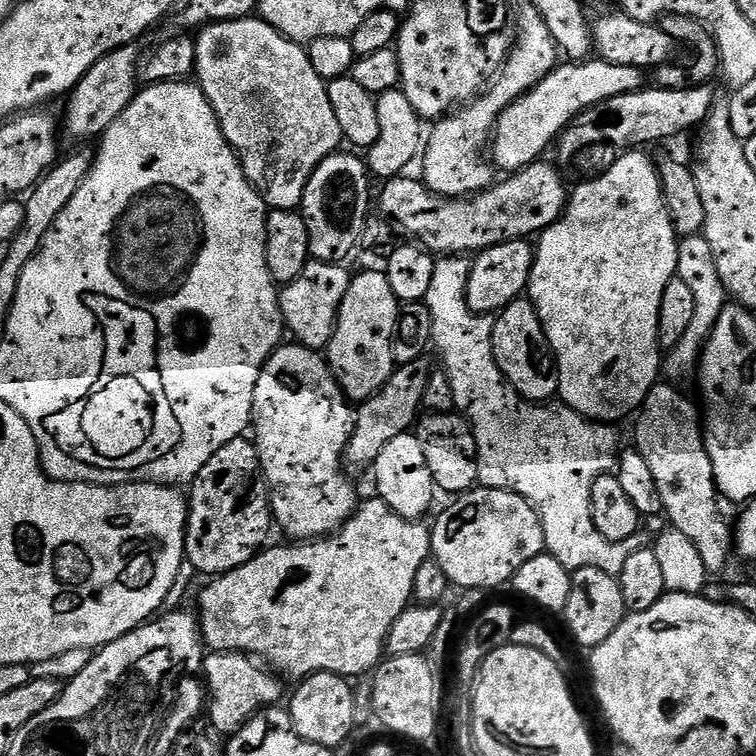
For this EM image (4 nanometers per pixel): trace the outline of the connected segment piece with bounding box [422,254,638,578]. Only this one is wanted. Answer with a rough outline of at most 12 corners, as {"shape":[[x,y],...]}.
{"shape":[[437,259],[422,303],[477,481],[521,496],[569,573],[619,578],[590,490],[616,432],[525,400],[468,305],[469,261]]}

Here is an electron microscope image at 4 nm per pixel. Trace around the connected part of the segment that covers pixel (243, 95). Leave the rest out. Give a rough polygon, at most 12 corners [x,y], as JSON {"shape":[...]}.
{"shape":[[258,16],[194,74],[269,209],[343,143],[307,49]]}

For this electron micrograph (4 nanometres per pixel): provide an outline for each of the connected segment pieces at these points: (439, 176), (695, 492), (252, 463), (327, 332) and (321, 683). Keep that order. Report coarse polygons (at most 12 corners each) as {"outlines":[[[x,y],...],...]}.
{"outlines":[[[531,2],[486,94],[435,121],[422,179],[459,198],[494,183],[500,112],[542,82],[558,49]],[[668,382],[638,410],[634,444],[669,525],[709,575],[732,530],[718,508],[699,411]],[[226,442],[191,481],[184,554],[208,578],[269,543],[255,443]],[[309,259],[283,285],[280,313],[295,343],[327,349],[353,278]],[[315,672],[286,704],[303,740],[333,750],[356,724],[343,676]]]}

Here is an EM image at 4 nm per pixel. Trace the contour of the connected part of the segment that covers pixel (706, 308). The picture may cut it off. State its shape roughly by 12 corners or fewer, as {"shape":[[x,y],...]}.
{"shape":[[703,234],[679,241],[676,275],[694,293],[694,319],[667,349],[663,375],[697,375],[730,300]]}

